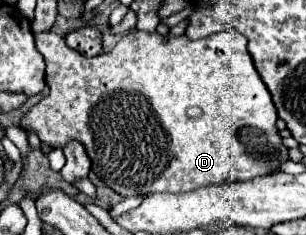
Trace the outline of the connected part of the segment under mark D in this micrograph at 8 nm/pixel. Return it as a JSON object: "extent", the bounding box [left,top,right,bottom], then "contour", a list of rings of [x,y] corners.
{"extent":[21,30,287,196],"contour":[[[53,30],[35,34],[35,42],[37,42],[37,50],[43,54],[45,64],[47,64],[45,74],[47,74],[47,84],[51,88],[51,94],[27,112],[27,116],[21,122],[21,128],[27,128],[27,126],[33,128],[39,134],[41,142],[47,142],[49,146],[55,146],[55,148],[61,148],[71,138],[79,140],[87,148],[87,154],[93,162],[93,166],[91,166],[93,172],[121,196],[137,196],[137,194],[153,194],[153,192],[181,194],[181,192],[189,192],[189,190],[209,186],[209,184],[215,184],[221,180],[231,180],[231,178],[243,182],[243,180],[251,180],[251,178],[257,178],[263,174],[277,172],[279,164],[283,160],[287,160],[287,148],[283,144],[279,144],[281,138],[279,138],[279,130],[275,126],[277,110],[273,106],[271,94],[267,92],[259,72],[253,66],[251,54],[247,50],[247,38],[237,30],[223,30],[223,32],[211,34],[211,36],[205,36],[199,40],[189,40],[185,34],[183,36],[171,36],[171,34],[161,36],[157,32],[131,30],[117,42],[117,46],[111,52],[99,54],[95,58],[77,54],[75,50],[71,50],[65,44],[65,36],[61,36]]]}

